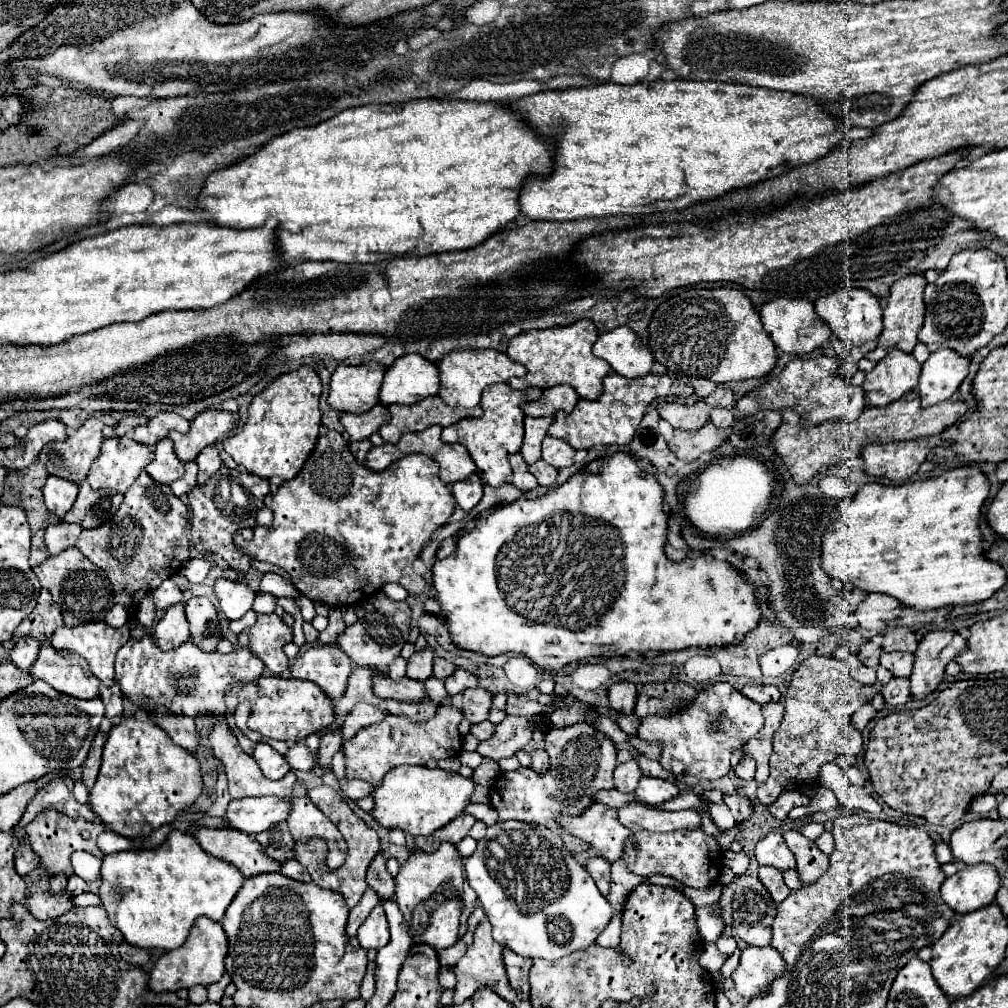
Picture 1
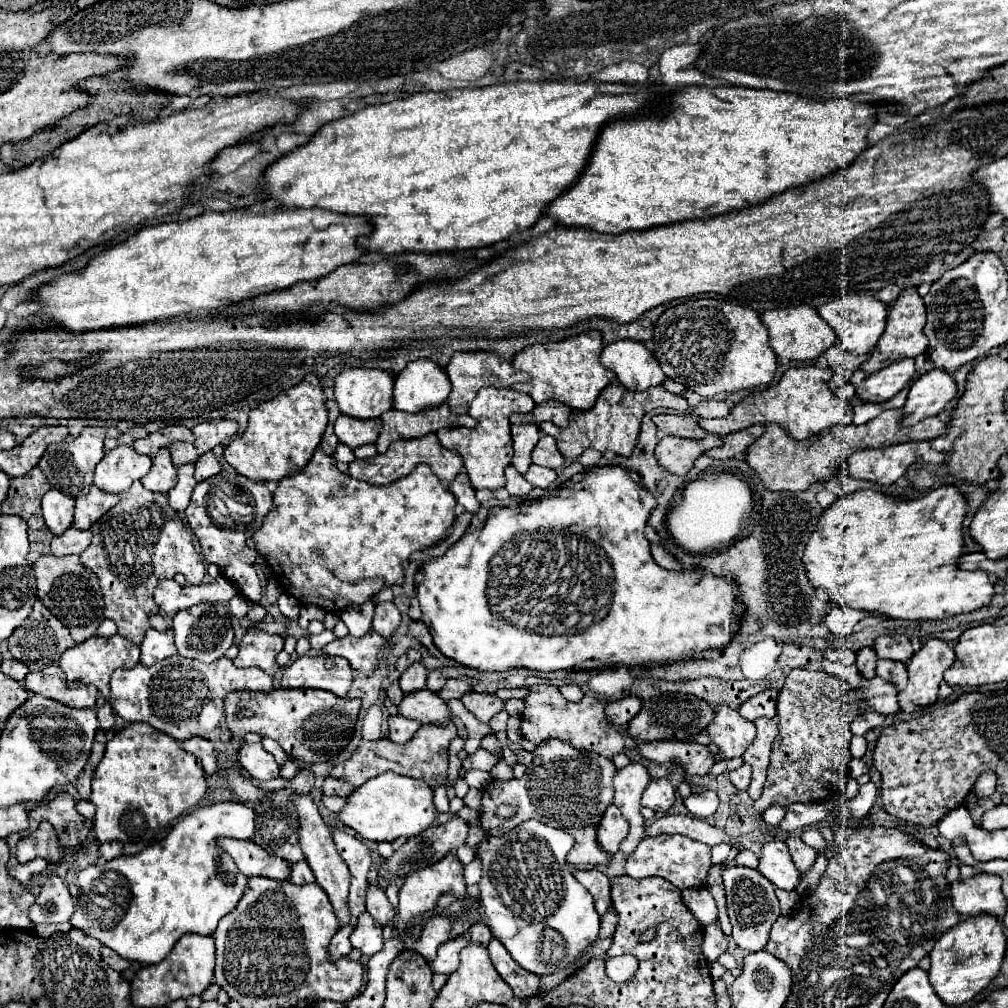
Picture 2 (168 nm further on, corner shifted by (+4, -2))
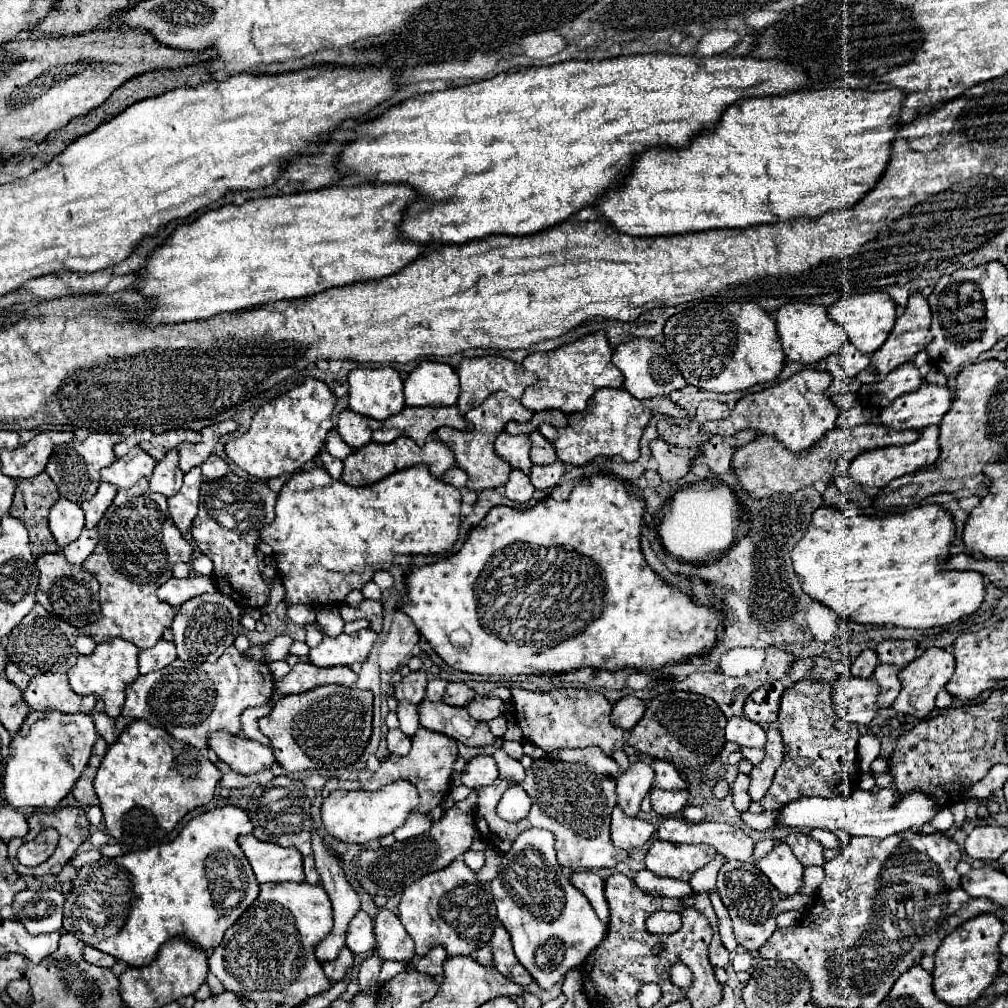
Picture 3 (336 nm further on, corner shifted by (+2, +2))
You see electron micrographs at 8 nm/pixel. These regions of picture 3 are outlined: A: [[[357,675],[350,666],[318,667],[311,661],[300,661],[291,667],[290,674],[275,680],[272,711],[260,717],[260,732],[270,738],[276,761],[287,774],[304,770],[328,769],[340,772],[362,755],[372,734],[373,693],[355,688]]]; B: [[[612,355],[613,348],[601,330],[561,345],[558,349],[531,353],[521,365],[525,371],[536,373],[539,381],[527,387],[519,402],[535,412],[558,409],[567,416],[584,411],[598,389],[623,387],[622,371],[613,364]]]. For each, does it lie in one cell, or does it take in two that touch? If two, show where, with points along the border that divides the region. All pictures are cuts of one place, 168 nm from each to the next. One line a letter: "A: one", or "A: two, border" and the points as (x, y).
A: two, border (354, 686), (332, 683), (276, 697)
B: one

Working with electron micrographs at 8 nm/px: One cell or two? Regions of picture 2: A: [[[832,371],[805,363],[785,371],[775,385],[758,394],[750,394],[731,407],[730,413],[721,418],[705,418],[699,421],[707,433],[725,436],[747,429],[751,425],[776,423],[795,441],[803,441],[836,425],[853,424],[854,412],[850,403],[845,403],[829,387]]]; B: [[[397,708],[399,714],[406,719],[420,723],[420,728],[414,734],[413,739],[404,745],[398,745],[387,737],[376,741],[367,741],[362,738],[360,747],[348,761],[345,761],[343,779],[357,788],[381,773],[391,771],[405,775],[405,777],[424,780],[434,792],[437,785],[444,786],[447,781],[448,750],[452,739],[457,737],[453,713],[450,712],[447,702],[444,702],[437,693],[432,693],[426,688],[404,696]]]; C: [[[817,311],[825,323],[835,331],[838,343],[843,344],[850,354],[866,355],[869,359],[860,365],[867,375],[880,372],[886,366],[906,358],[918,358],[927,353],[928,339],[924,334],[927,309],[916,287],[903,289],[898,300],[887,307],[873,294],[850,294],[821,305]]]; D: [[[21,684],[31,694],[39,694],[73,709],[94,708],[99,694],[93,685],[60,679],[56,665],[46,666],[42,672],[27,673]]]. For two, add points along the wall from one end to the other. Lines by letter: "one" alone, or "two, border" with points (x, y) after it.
A: one
B: two, border (452, 722), (436, 724), (420, 724)
C: two, border (889, 307), (884, 330), (870, 354)
D: one

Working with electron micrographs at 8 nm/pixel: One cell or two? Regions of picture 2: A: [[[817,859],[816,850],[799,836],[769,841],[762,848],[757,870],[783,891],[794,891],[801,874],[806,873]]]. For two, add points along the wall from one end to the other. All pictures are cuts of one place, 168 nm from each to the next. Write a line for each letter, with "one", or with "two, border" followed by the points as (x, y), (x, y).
A: two, border (785, 840), (791, 860), (801, 873)

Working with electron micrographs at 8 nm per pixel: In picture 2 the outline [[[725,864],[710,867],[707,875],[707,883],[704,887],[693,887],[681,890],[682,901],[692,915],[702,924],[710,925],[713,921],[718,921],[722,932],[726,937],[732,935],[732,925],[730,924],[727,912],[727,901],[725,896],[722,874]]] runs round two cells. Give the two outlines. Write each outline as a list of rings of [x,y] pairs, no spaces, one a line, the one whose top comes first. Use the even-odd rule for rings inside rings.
[[[712,864],[707,875],[707,883],[705,886],[711,897],[714,898],[714,902],[716,902],[716,908],[718,910],[717,921],[720,924],[720,928],[722,928],[722,932],[724,932],[726,937],[730,937],[732,935],[733,928],[730,924],[727,912],[727,901],[722,877],[725,866],[725,864]]]
[[[706,886],[683,889],[681,895],[686,908],[692,912],[700,924],[705,926],[717,921],[716,902],[714,902],[714,898],[711,897]]]

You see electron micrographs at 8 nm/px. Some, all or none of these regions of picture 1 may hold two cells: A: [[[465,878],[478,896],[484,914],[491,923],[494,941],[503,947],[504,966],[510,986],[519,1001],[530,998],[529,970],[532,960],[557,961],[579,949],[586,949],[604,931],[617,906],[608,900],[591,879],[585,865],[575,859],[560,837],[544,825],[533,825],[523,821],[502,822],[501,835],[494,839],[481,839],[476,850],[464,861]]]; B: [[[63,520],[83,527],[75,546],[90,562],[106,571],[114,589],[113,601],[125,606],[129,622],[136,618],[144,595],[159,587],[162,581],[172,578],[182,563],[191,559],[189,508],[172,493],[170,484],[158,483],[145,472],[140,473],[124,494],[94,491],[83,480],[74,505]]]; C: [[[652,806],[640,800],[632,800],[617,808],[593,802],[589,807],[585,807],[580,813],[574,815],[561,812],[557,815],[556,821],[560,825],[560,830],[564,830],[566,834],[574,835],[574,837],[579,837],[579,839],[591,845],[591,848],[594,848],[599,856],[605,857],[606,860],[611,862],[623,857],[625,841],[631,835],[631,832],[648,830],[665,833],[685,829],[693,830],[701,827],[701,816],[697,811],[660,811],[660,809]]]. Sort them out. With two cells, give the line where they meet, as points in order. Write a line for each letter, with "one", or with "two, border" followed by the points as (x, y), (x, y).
A: two, border (503, 948), (510, 948), (515, 953), (526, 956), (531, 960)
B: two, border (123, 494), (119, 506), (110, 518), (99, 526), (83, 528)
C: two, border (616, 808), (616, 817), (631, 831)

